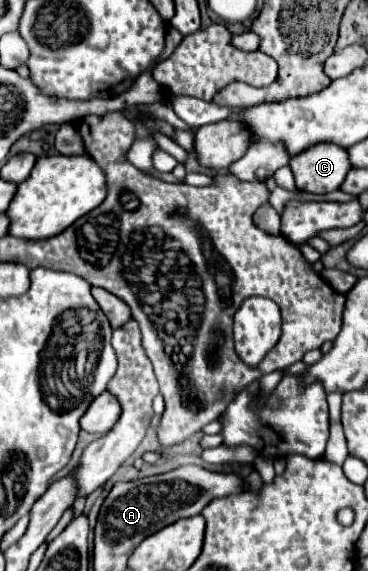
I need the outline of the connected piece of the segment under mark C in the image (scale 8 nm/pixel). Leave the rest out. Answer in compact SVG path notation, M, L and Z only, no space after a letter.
M318 143L318 147L310 147L310 151L302 151L290 159L290 167L296 179L296 187L310 193L330 193L340 189L346 179L346 173L352 169L348 151L334 143Z

